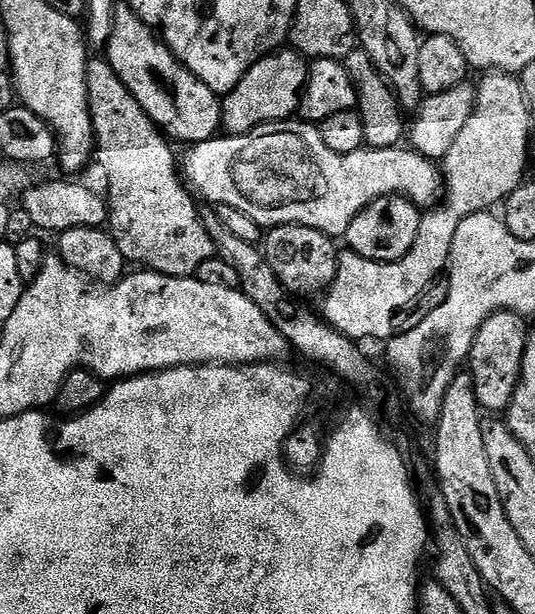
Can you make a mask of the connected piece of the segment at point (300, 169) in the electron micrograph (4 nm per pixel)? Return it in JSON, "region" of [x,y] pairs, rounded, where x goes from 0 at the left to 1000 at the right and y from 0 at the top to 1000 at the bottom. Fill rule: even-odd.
{"region":[[[536,195],[533,199],[510,200],[508,208],[495,215],[469,215],[464,218],[434,218],[428,221],[402,221],[391,225],[385,231],[374,231],[353,239],[355,252],[348,257],[348,277],[344,275],[344,290],[351,298],[353,308],[379,331],[394,329],[400,339],[424,336],[426,339],[443,339],[449,345],[456,345],[456,352],[471,352],[471,358],[479,358],[492,371],[510,371],[514,368],[574,368],[576,371],[591,371],[598,378],[619,384],[634,384],[632,381],[652,383],[656,379],[654,366],[658,358],[665,358],[665,352],[673,352],[673,345],[680,345],[680,339],[688,339],[688,332],[695,332],[712,322],[748,321],[761,322],[783,339],[811,339],[821,334],[822,324],[830,316],[830,285],[822,275],[821,265],[802,264],[789,251],[779,251],[774,244],[759,244],[751,238],[735,238],[733,241],[718,241],[716,244],[695,244],[679,241],[658,248],[656,251],[630,251],[621,248],[621,241],[613,241],[613,235],[606,235],[602,226],[602,213],[593,204],[566,199],[563,195]]]}

